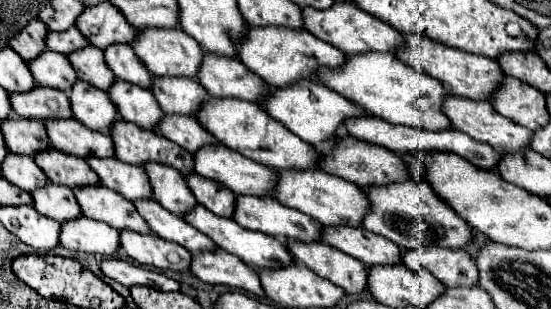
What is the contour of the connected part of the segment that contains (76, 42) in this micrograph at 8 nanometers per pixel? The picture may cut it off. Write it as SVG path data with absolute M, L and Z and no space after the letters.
M72 26L72 28L66 30L66 32L52 32L52 34L48 34L48 38L46 38L48 50L62 52L62 54L72 54L72 52L76 52L76 50L86 48L88 44L90 44L90 42L86 40L86 36L84 36L76 26Z

